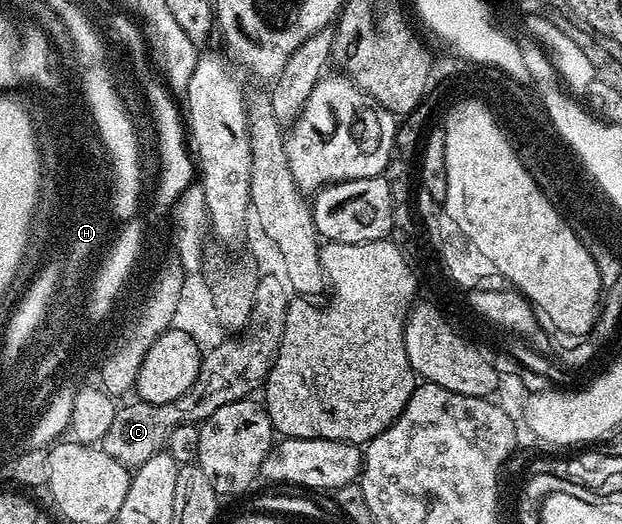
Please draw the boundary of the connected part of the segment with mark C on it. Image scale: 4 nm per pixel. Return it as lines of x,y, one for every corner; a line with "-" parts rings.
263,274
256,285
256,301
252,304
252,317
237,336
235,343
219,341
203,354
198,380
176,401
164,401
164,405
133,401
127,407
119,406
112,417
108,433
104,433
100,450
108,453
120,465
131,469
144,465
148,457
167,446
172,429
180,425
202,424
208,416
216,413
220,405
249,399
266,381
266,374
274,364
274,354
284,333
284,321
290,308
291,292
281,278

